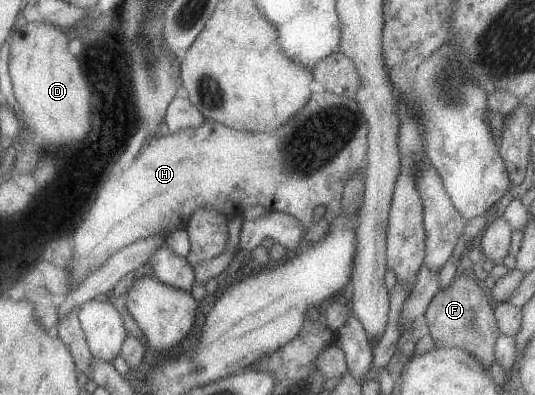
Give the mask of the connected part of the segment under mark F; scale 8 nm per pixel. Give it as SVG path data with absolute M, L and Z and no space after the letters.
M471 273L455 276L448 288L442 288L432 298L425 314L426 328L440 349L460 348L472 354L486 370L494 363L494 344L499 336L495 310L486 298L479 281Z

